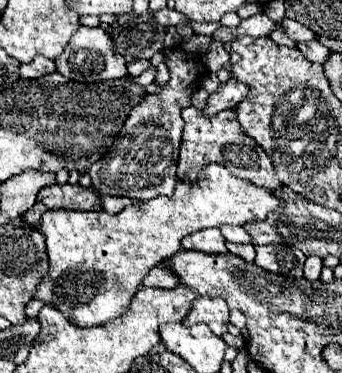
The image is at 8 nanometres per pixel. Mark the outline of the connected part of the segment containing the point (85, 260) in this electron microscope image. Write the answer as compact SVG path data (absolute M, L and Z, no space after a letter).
M210 163L202 169L196 183L178 183L176 191L166 197L158 195L150 201L144 201L142 207L126 207L126 211L118 215L108 215L104 211L84 213L84 211L46 211L42 215L42 233L46 237L46 249L50 257L50 271L38 285L34 293L36 299L42 299L46 305L58 307L66 317L70 317L76 325L94 327L106 321L112 321L124 315L130 309L130 303L142 285L142 279L148 271L162 263L164 259L176 255L182 249L182 239L192 235L194 231L206 227L222 227L222 225L246 225L250 221L262 221L268 213L280 209L284 201L276 197L270 189L258 187L246 179L234 177L226 167L218 163Z

